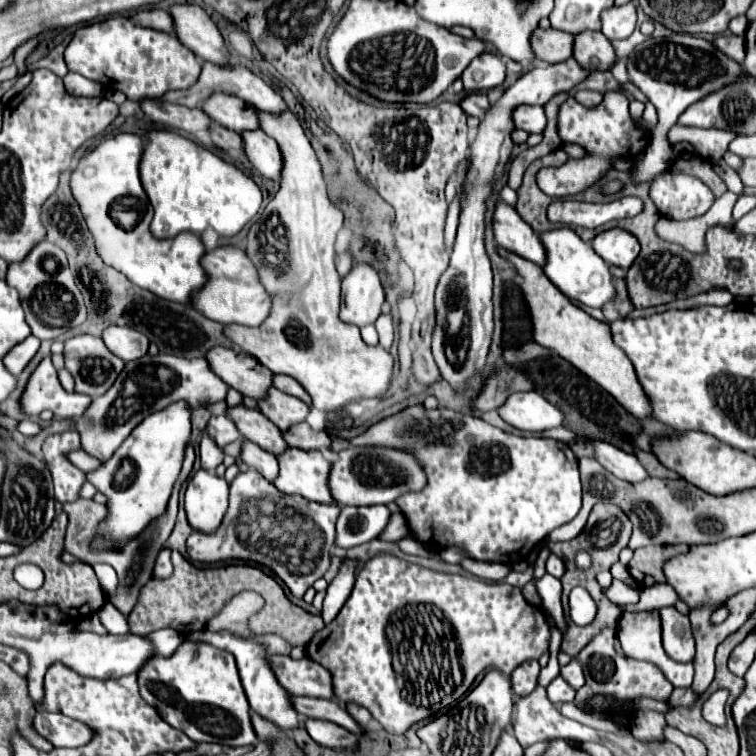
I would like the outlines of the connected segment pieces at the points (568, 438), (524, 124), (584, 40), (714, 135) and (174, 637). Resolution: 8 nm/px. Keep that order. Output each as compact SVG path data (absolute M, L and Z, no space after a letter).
M553 427L553 429L549 429L549 431L543 431L543 433L539 433L541 437L553 437L553 439L557 439L557 441L561 441L561 443L573 443L575 439L577 439L577 433L573 433L571 429L567 429L567 427Z
M517 105L511 115L517 129L523 129L527 133L543 133L545 129L545 113L543 107L537 105Z
M583 31L573 35L573 57L579 61L581 67L593 69L593 59L597 61L597 69L607 71L617 55L601 31Z
M673 125L673 129L669 131L669 141L679 143L679 141L687 141L691 143L699 155L707 161L719 161L719 157L723 157L729 141L733 141L737 137L735 131L727 131L727 129L699 129L699 127L685 127L685 125Z
M159 629L155 633L149 633L145 635L145 639L149 639L153 643L153 647L157 649L157 653L161 655L173 655L173 651L181 645L184 637L181 637L177 631L173 629Z

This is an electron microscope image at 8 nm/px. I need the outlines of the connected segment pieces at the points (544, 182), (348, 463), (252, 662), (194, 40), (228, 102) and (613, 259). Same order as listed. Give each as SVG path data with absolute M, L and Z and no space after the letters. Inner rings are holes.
M607 91L603 95L603 101L589 109L569 97L557 113L557 133L561 141L571 141L577 143L585 149L583 159L569 159L561 167L549 167L541 169L536 175L539 188L551 197L569 197L575 193L581 193L595 183L599 183L609 169L613 169L615 159L619 157L635 157L643 153L649 145L649 131L641 129L639 125L633 123L629 115L629 99L621 91Z
M347 447L337 453L329 471L329 493L339 505L379 505L391 503L409 491L425 487L425 473L411 453L381 447Z
M207 629L197 631L197 633L191 633L189 639L191 639L191 641L209 641L211 645L215 645L215 647L219 647L219 649L229 651L229 653L235 655L237 667L239 667L239 677L241 677L245 695L247 695L247 699L249 699L249 707L251 707L255 713L259 713L259 715L265 717L267 721L273 721L277 727L281 727L281 729L285 729L285 731L299 727L297 713L295 713L295 709L293 709L291 703L289 703L289 693L285 693L285 689L281 689L281 685L279 685L277 679L273 677L273 671L269 669L267 659L265 659L267 653L263 651L261 645L251 643L249 639L233 637L231 633L209 633Z
M171 5L169 7L169 15L173 19L173 33L177 33L175 37L185 47L189 47L197 57L201 57L205 61L213 61L217 65L229 63L229 51L225 47L225 41L223 41L219 29L215 27L211 17L199 5Z
M213 93L213 97L207 97L201 103L201 109L219 125L233 129L237 133L243 133L247 129L259 129L257 115L247 109L245 101L233 95L225 93Z
M607 229L591 241L597 255L601 255L609 265L629 269L639 255L639 241L623 229Z

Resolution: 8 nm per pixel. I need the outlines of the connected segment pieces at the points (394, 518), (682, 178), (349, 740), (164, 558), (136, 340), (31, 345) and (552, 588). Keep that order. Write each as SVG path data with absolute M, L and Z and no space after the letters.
M393 509L391 511L391 519L389 519L389 525L387 529L379 535L379 539L383 541L399 541L407 535L407 523L405 523L405 517L399 509Z
M679 171L657 175L649 187L649 197L659 215L675 221L701 217L715 203L711 189L701 179Z
M305 719L305 727L309 737L323 745L323 747L331 747L331 749L345 749L345 747L355 747L359 737L349 733L347 729L341 729L339 725L333 725L329 721L317 721L317 719Z
M163 549L155 561L153 567L153 577L155 579L167 579L173 573L173 565L171 565L171 551Z
M107 327L103 331L103 343L113 355L117 355L123 361L143 357L149 347L149 339L143 333L137 333L129 327Z
M29 335L25 341L21 341L19 345L15 345L15 347L3 357L3 363L5 363L5 367L17 377L17 375L25 369L25 365L33 359L33 355L37 353L37 349L39 349L39 339L33 337L33 335Z
M543 575L537 579L537 591L543 599L543 607L547 613L555 619L557 627L563 631L563 611L561 611L561 581L555 579L553 575Z

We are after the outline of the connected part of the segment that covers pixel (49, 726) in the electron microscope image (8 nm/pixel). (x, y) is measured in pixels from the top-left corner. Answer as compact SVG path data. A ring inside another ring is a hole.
M37 713L33 729L45 737L53 747L81 747L89 743L91 729L59 713Z

